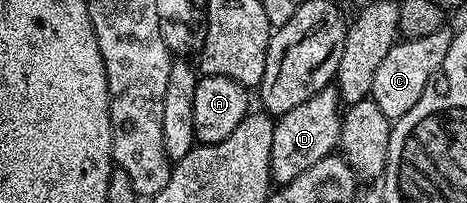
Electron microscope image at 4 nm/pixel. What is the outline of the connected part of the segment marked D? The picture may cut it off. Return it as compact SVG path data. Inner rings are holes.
M328 86L309 102L301 102L293 110L275 120L273 130L273 150L271 151L271 178L276 185L288 184L301 174L301 170L309 170L313 162L321 162L321 158L332 155L339 148L339 135L343 117L339 93L334 87Z

